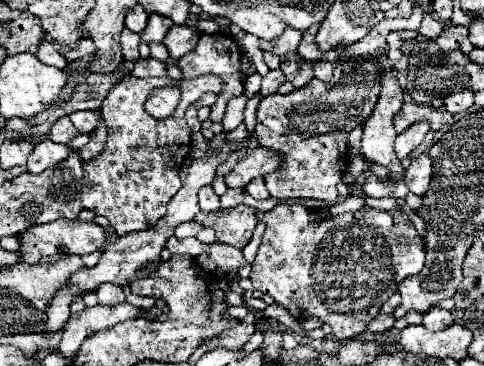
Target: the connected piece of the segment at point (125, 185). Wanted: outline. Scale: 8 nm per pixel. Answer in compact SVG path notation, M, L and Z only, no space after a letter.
M126 76L122 78L104 98L102 106L100 106L100 114L102 120L108 126L108 142L106 148L102 150L100 156L96 156L92 162L84 164L84 188L82 188L82 206L92 210L98 216L106 216L110 220L110 226L116 230L116 234L124 236L128 232L134 230L148 230L152 228L152 224L156 224L156 220L160 220L160 216L164 216L166 212L166 204L168 200L180 190L180 166L184 164L184 158L190 154L190 138L192 132L184 122L184 112L190 104L194 104L202 94L216 90L216 76L202 76L202 78L194 78L194 80L180 80L178 88L180 88L180 104L174 110L172 116L158 120L154 116L150 116L144 110L144 102L148 100L150 92L154 88L166 86L166 78L134 78L134 76Z

